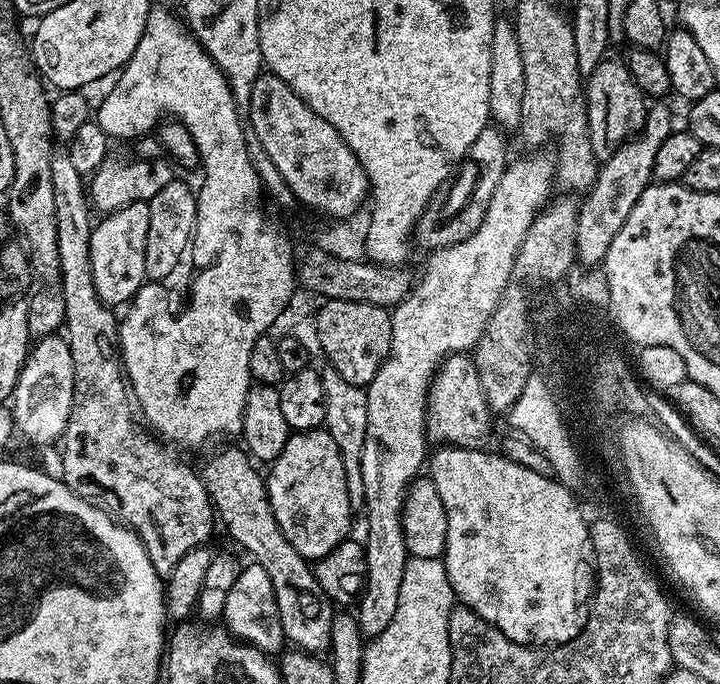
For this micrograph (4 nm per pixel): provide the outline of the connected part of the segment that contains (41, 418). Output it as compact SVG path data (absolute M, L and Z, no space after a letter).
M53 334L41 336L35 341L20 377L10 397L12 422L17 433L20 432L28 440L59 441L66 430L66 422L70 418L72 399L74 398L74 358L70 354L70 346L63 335Z

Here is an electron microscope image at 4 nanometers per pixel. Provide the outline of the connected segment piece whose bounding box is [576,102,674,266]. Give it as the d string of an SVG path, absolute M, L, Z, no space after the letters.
M664 102L653 103L643 128L632 139L619 145L605 164L603 161L599 165L596 181L583 197L584 205L579 205L576 214L576 259L581 265L603 265L606 250L610 250L610 242L614 242L614 234L622 230L626 218L630 218L630 210L634 210L634 202L638 202L649 184L653 183L652 171L658 146L662 146L664 139L673 131L671 110Z

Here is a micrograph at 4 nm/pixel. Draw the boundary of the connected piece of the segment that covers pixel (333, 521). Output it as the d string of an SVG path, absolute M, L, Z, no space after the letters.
M327 430L292 432L286 442L286 450L282 450L282 454L278 454L278 458L273 460L267 469L266 487L272 513L282 534L286 534L286 542L290 542L290 546L294 546L294 550L298 550L298 554L302 554L305 560L309 562L322 560L326 554L330 554L330 550L334 550L342 541L349 539L348 527L352 524L354 509L348 497L340 451Z

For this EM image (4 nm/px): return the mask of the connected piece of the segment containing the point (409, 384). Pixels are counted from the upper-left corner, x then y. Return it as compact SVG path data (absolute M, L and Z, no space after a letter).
M532 150L529 156L521 160L513 159L507 165L497 189L494 190L492 204L486 210L482 226L470 234L462 242L454 246L440 248L428 257L428 265L424 268L424 277L415 281L411 294L391 309L392 337L390 338L390 354L386 362L374 374L372 381L366 386L368 405L366 406L366 442L362 446L362 490L364 491L363 511L368 512L368 533L362 536L364 545L364 591L359 597L360 630L365 637L377 636L386 626L390 626L390 618L394 618L394 610L398 610L398 590L402 590L402 574L406 574L409 562L408 547L404 537L402 516L404 515L404 497L412 481L421 475L420 463L425 463L424 413L428 410L428 387L437 368L453 354L464 354L475 349L476 343L484 332L489 318L498 306L500 296L513 279L512 267L516 256L520 253L522 242L530 230L530 226L549 203L554 181L556 179L556 161L551 151Z

